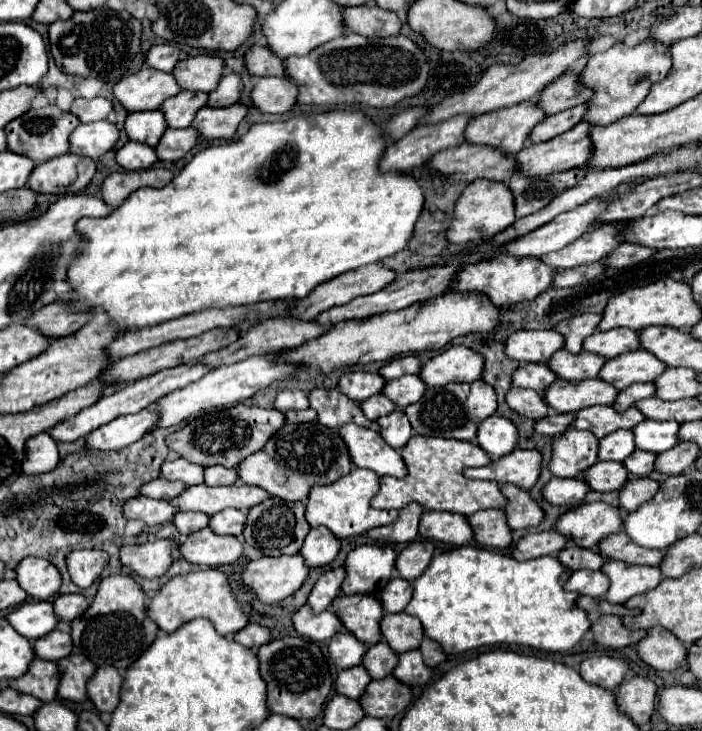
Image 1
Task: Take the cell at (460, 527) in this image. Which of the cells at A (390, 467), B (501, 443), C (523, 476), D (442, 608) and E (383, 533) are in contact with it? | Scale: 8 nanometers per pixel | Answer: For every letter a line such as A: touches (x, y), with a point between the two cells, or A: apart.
A: apart
B: apart
C: apart
D: touches (463, 545)
E: touches (418, 524)

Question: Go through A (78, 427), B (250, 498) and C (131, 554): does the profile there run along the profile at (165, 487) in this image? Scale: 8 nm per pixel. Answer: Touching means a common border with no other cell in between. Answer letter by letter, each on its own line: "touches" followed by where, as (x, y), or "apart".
A: apart
B: touches (179, 494)
C: apart

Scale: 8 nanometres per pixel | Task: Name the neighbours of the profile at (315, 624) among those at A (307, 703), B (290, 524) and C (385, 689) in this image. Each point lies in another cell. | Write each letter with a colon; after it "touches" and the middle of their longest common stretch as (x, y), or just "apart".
A: touches (307, 638)
B: apart
C: apart

